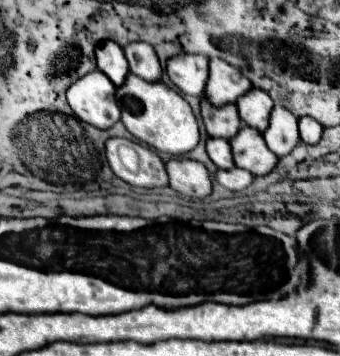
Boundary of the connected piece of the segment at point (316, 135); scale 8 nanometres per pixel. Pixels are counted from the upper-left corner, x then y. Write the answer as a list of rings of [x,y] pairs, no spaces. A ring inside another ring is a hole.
[[[311,116],[299,118],[299,134],[305,144],[317,144],[321,138],[321,132],[323,132],[323,126],[315,118]]]

